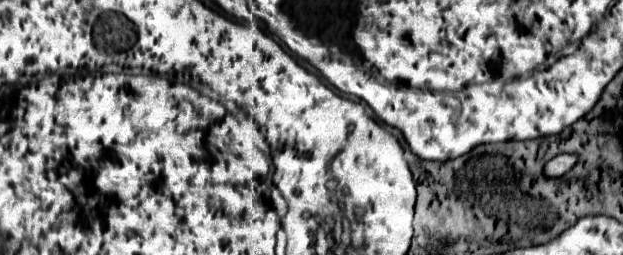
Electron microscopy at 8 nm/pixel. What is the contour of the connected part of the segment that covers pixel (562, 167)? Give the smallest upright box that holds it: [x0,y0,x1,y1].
[544,153,578,177]

